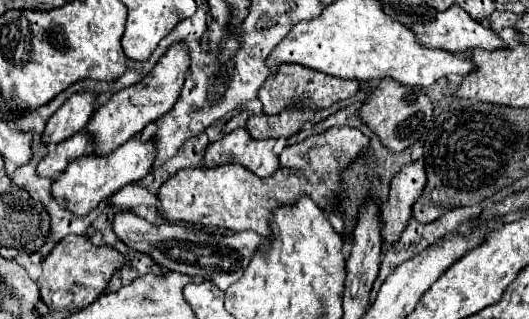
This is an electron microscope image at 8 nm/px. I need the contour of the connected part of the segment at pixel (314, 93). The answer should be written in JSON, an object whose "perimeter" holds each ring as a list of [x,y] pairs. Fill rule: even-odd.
{"perimeter":[[[281,65],[277,75],[267,79],[263,83],[263,87],[259,89],[259,99],[263,103],[263,113],[273,116],[268,117],[269,125],[267,125],[267,117],[265,117],[265,125],[257,123],[261,119],[261,115],[259,117],[251,117],[253,127],[255,127],[253,133],[255,135],[265,135],[265,137],[271,135],[274,139],[280,137],[287,139],[298,133],[305,121],[309,121],[314,117],[315,111],[313,109],[331,107],[331,105],[335,105],[341,99],[353,97],[357,91],[359,91],[359,81],[355,81],[355,79],[343,81],[343,79],[333,77],[333,75],[323,75],[319,71],[311,71],[311,69],[303,67],[303,65]],[[308,107],[311,107],[311,109]],[[287,117],[289,117],[289,121],[287,121]]]}

